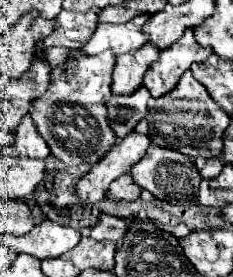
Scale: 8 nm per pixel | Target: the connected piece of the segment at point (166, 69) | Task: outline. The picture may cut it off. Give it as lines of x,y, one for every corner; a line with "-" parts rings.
187,28
185,34
175,44
161,50
159,62
155,62
151,70
147,70
143,78
143,86
149,90
153,98
159,98
167,94
167,90
175,88
181,74
189,70
193,62
207,60
209,56
211,56
211,50
201,48
193,38
193,30

